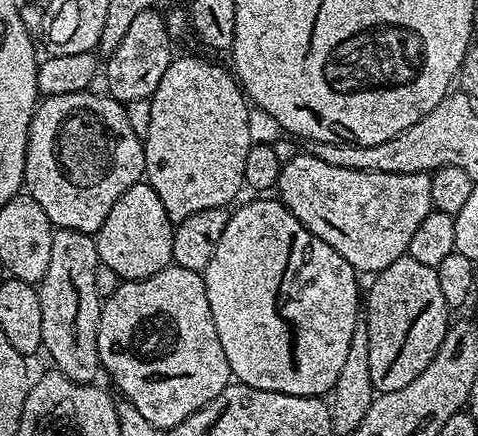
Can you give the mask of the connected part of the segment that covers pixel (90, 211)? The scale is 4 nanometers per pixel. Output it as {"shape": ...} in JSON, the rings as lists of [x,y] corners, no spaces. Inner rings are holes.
{"shape":[[[88,89],[81,93],[61,93],[61,97],[48,95],[36,106],[29,125],[29,133],[27,134],[25,173],[23,174],[26,194],[31,195],[33,201],[37,201],[37,205],[41,205],[41,209],[45,209],[45,217],[49,217],[52,228],[79,230],[89,236],[94,236],[101,229],[101,225],[105,225],[105,217],[109,217],[109,209],[113,209],[113,205],[117,202],[117,197],[121,197],[121,193],[125,193],[125,189],[129,189],[134,183],[140,182],[145,175],[143,140],[137,133],[133,133],[133,125],[129,125],[126,106],[118,103],[106,93],[94,95],[93,92],[94,90]]]}

